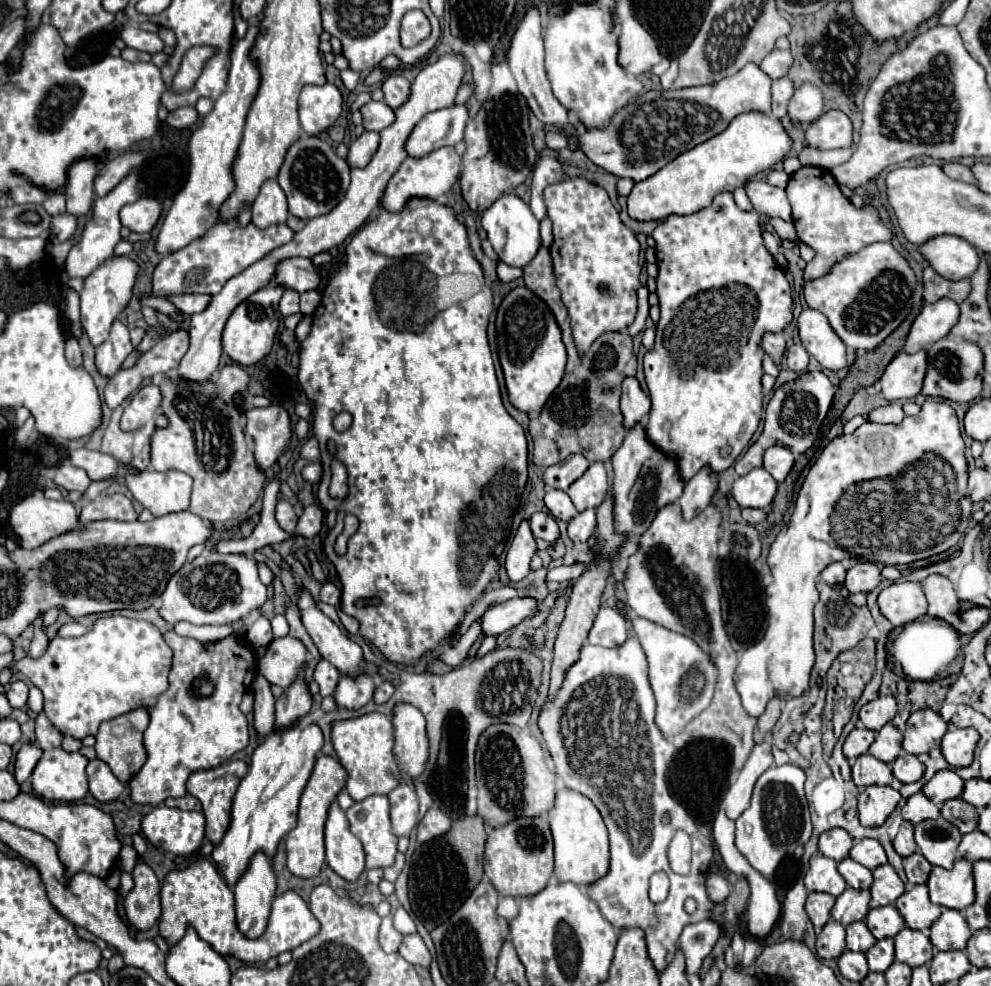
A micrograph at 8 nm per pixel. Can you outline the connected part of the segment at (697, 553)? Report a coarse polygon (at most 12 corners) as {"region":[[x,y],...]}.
{"region":[[661,508],[625,580],[643,618],[695,638],[719,672],[695,740],[755,746],[715,584],[721,512]]}

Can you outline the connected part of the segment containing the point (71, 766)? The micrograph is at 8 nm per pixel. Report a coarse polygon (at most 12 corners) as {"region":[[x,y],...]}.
{"region":[[43,712],[43,748],[31,776],[45,800],[79,802],[89,792],[89,760],[59,746],[61,732]]}

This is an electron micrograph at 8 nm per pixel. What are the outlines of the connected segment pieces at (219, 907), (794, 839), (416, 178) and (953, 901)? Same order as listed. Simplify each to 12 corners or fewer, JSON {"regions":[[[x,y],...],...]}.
{"regions":[[[209,860],[169,872],[159,934],[187,926],[247,964],[295,950],[319,922],[295,892],[273,900],[265,934],[237,928],[231,888]],[[771,766],[735,822],[765,878],[811,838],[799,766]],[[451,146],[405,158],[381,208],[399,212],[411,198],[437,200],[459,178]],[[973,864],[929,874],[933,904],[963,910],[975,900]]]}

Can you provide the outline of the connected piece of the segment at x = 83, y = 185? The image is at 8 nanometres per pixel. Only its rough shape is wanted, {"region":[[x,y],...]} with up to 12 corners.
{"region":[[77,160],[69,168],[67,212],[91,212],[97,162]]}

